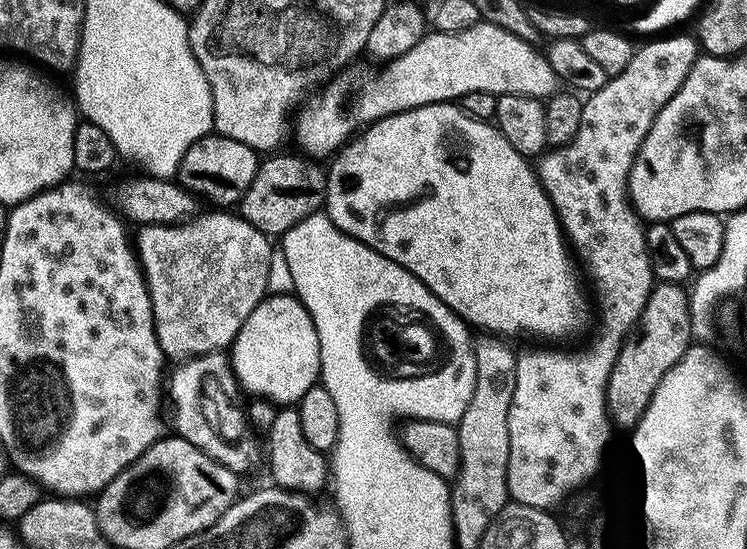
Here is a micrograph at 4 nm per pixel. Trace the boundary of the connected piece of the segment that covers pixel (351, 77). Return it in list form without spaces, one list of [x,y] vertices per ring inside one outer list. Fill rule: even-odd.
[[[481,22],[470,26],[470,30],[462,30],[462,34],[429,31],[416,46],[411,47],[401,57],[387,61],[381,72],[368,64],[353,62],[341,68],[315,95],[309,95],[308,105],[306,100],[303,107],[295,113],[294,136],[296,132],[296,144],[301,148],[297,149],[308,158],[321,158],[320,156],[328,158],[353,139],[354,134],[359,133],[367,125],[375,124],[377,120],[427,104],[456,102],[474,90],[495,92],[501,96],[522,94],[537,98],[551,97],[557,91],[558,78],[550,66],[547,55],[543,51],[535,52],[536,50],[522,38],[510,34],[510,30],[502,30],[493,24]]]

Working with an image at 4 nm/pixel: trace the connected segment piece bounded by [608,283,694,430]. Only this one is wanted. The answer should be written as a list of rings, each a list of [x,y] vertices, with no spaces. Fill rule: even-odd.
[[[657,283],[640,315],[638,327],[628,336],[614,362],[608,382],[608,413],[617,429],[631,430],[642,418],[662,378],[694,343],[689,293],[678,284]]]

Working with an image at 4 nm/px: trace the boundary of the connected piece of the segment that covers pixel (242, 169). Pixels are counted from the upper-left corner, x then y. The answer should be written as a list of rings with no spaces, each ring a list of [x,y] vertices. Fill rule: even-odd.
[[[209,134],[186,150],[180,162],[178,182],[201,201],[213,200],[216,206],[236,206],[250,188],[250,182],[254,182],[260,162],[256,149],[246,146],[246,142],[234,142],[234,138]]]

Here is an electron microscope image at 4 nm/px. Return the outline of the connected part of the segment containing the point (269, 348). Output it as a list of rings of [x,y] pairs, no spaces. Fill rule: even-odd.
[[[269,295],[246,318],[230,349],[237,385],[276,406],[295,405],[320,380],[318,330],[295,295]]]

